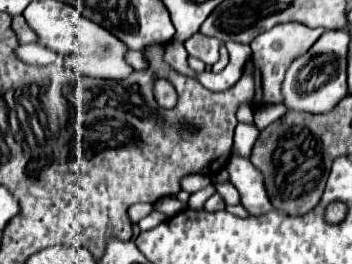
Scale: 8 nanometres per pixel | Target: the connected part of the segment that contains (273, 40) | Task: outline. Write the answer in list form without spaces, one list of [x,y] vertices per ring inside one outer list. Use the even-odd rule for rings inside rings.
[[[289,22],[289,24],[277,24],[271,30],[267,30],[259,34],[253,42],[251,42],[252,62],[255,62],[255,80],[259,85],[259,91],[256,90],[255,96],[261,98],[264,104],[283,104],[283,96],[281,96],[281,80],[285,78],[285,72],[289,68],[289,64],[297,58],[303,56],[323,34],[323,28],[309,28],[305,24],[297,24],[297,22]]]

